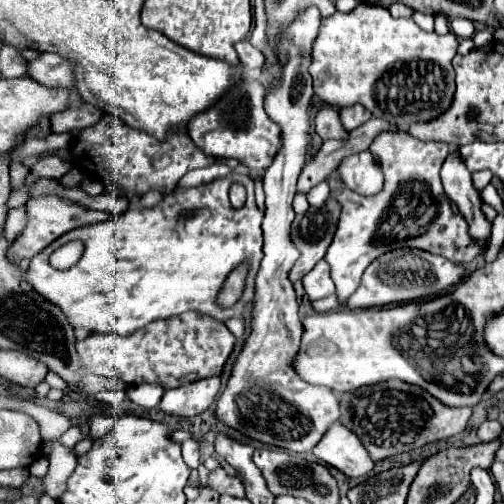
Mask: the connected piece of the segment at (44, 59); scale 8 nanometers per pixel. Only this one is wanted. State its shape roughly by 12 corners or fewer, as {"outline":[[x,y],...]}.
{"outline":[[39,53],[27,75],[45,87],[73,89],[71,63]]}

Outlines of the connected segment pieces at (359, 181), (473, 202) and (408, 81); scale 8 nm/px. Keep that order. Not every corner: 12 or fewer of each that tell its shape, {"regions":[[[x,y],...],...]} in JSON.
{"regions":[[[369,151],[341,163],[343,183],[359,195],[381,191],[383,173]],[[455,147],[441,181],[477,241],[491,237],[479,191]],[[359,3],[321,21],[313,93],[407,129],[453,101],[453,33]]]}

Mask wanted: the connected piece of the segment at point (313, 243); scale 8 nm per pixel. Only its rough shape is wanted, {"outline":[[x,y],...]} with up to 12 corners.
{"outline":[[329,197],[291,227],[301,257],[289,279],[301,279],[327,253],[341,205]]}

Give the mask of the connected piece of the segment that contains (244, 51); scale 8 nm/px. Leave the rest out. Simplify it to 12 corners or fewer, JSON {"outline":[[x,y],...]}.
{"outline":[[249,39],[235,45],[245,69],[261,69],[265,57]]}

